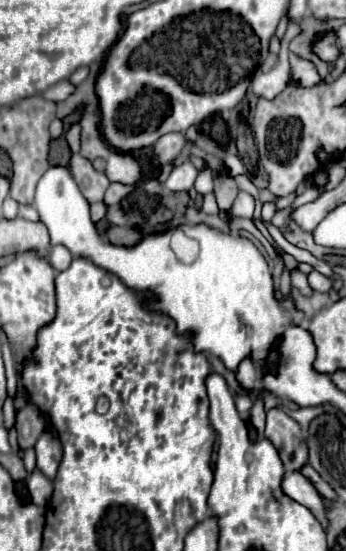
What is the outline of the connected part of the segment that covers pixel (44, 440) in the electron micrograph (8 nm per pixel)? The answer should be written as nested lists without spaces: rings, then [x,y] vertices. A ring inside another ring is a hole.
[[[42,433],[38,443],[34,445],[36,449],[36,459],[38,459],[38,469],[48,477],[54,479],[56,471],[60,467],[60,459],[62,459],[62,447],[60,447],[60,439],[56,433]]]

